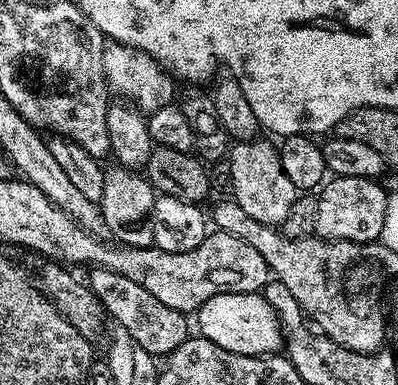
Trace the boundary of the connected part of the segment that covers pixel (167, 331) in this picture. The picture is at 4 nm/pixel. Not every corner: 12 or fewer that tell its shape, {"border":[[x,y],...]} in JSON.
{"border":[[101,266],[87,286],[153,356],[190,337],[189,319]]}

